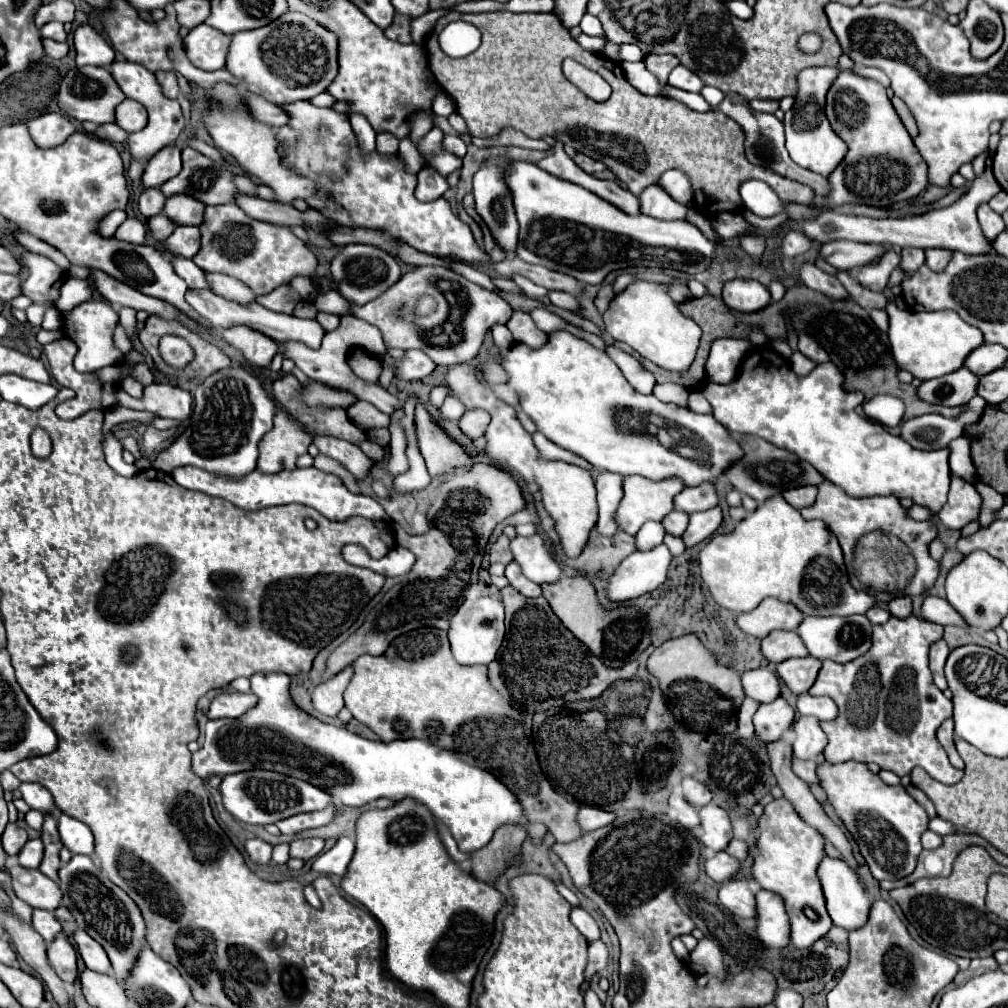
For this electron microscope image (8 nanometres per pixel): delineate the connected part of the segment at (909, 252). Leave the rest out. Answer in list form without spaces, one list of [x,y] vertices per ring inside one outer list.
[[[901,249],[901,269],[911,275],[925,263],[923,249]]]

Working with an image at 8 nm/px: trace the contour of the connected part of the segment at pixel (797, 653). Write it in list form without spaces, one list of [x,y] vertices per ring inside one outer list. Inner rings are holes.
[[[773,631],[761,641],[761,653],[769,663],[781,663],[791,657],[805,657],[807,649],[795,631]]]

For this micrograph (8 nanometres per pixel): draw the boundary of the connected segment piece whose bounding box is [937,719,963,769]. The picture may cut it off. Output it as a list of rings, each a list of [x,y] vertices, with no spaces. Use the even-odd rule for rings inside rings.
[[[945,719],[945,721],[941,723],[941,727],[937,729],[937,739],[939,739],[939,743],[943,745],[943,749],[947,751],[951,765],[957,767],[957,769],[963,769],[963,761],[961,761],[961,757],[959,757],[955,745],[953,745],[953,721],[951,721],[951,719]]]

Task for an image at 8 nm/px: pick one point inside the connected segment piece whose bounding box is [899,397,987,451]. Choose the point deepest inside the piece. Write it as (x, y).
(928, 432)

